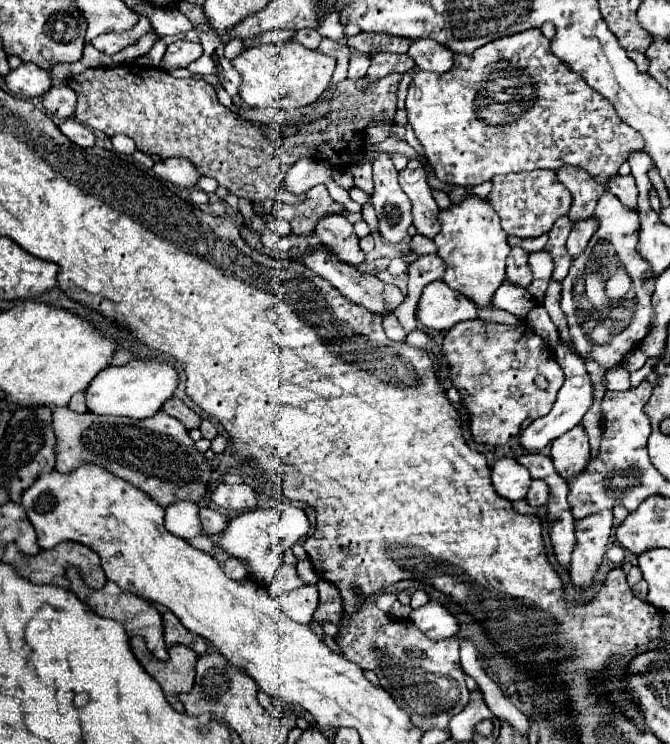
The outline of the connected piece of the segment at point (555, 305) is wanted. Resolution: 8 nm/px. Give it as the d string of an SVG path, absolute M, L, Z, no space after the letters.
M551 279L551 281L549 281L549 287L547 287L547 293L545 293L545 299L543 299L543 307L549 311L551 319L553 319L555 325L559 327L563 339L565 339L565 341L569 343L569 347L571 347L571 337L569 337L569 331L567 331L567 319L565 319L565 315L563 315L563 311L561 311L559 301L561 301L561 283L557 283L557 281Z

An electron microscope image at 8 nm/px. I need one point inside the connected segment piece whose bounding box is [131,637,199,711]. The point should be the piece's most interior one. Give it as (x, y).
(177, 675)

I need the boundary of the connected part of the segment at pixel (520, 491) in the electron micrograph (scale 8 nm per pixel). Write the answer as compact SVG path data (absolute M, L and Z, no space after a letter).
M503 457L493 465L491 479L493 479L495 491L509 501L525 499L527 489L531 485L529 471L523 465L519 465L515 459L509 459L509 457Z

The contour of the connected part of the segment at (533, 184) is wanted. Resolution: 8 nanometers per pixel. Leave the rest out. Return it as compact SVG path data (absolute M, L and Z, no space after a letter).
M529 171L529 173L507 173L507 175L495 175L493 179L493 191L489 193L489 199L501 217L501 227L507 231L507 235L517 237L539 237L547 233L553 223L569 213L571 205L571 193L557 181L555 171Z

